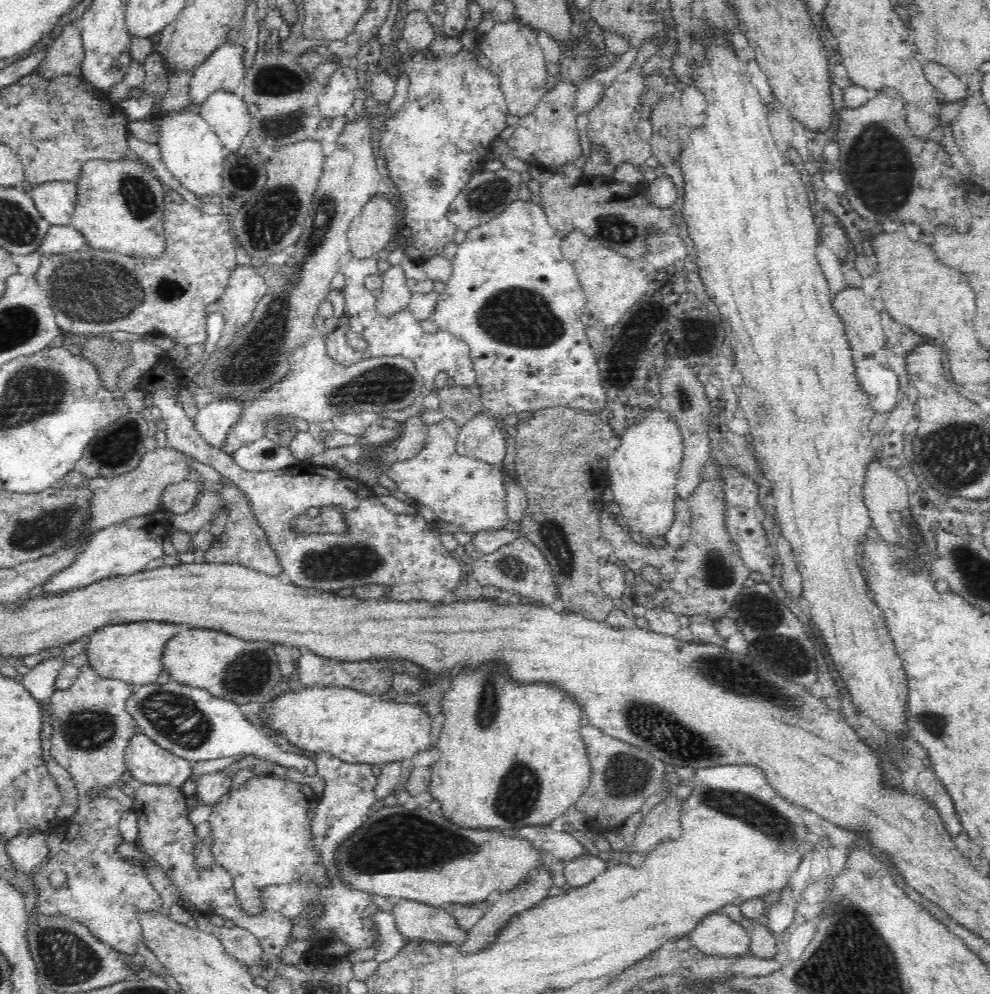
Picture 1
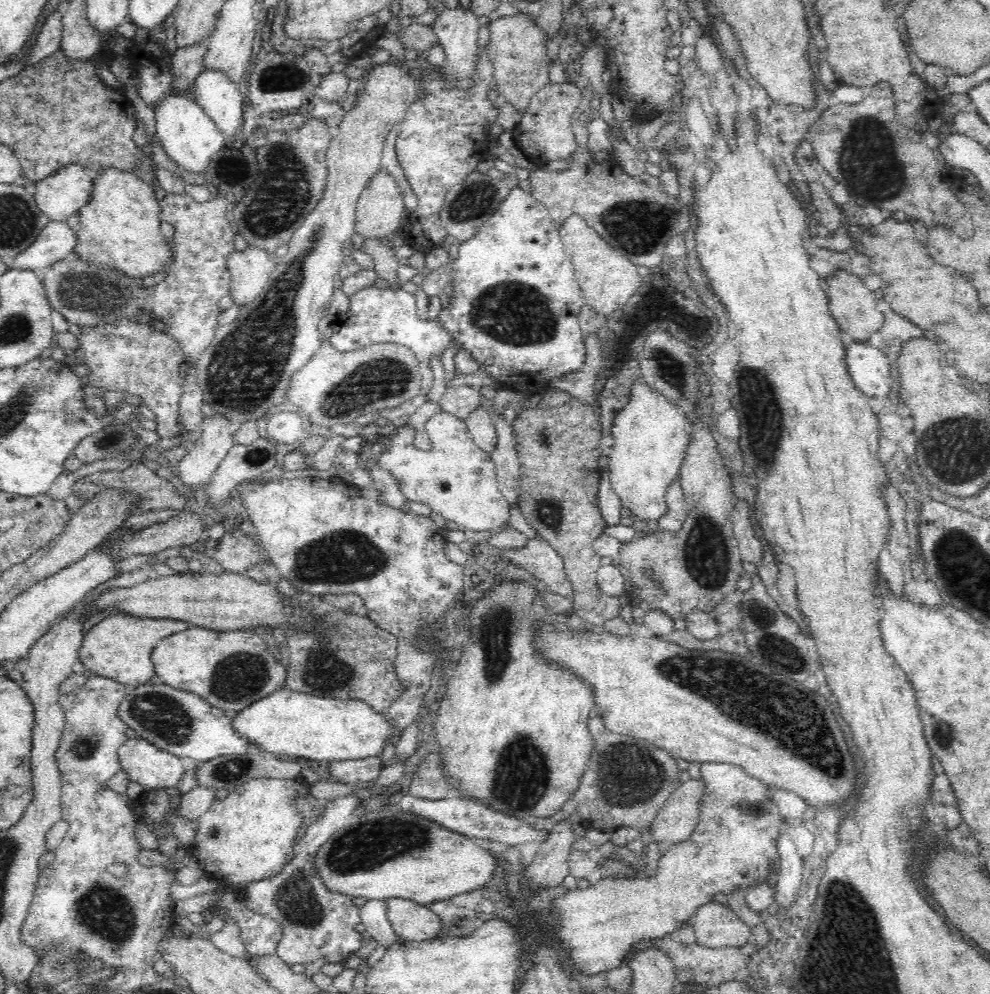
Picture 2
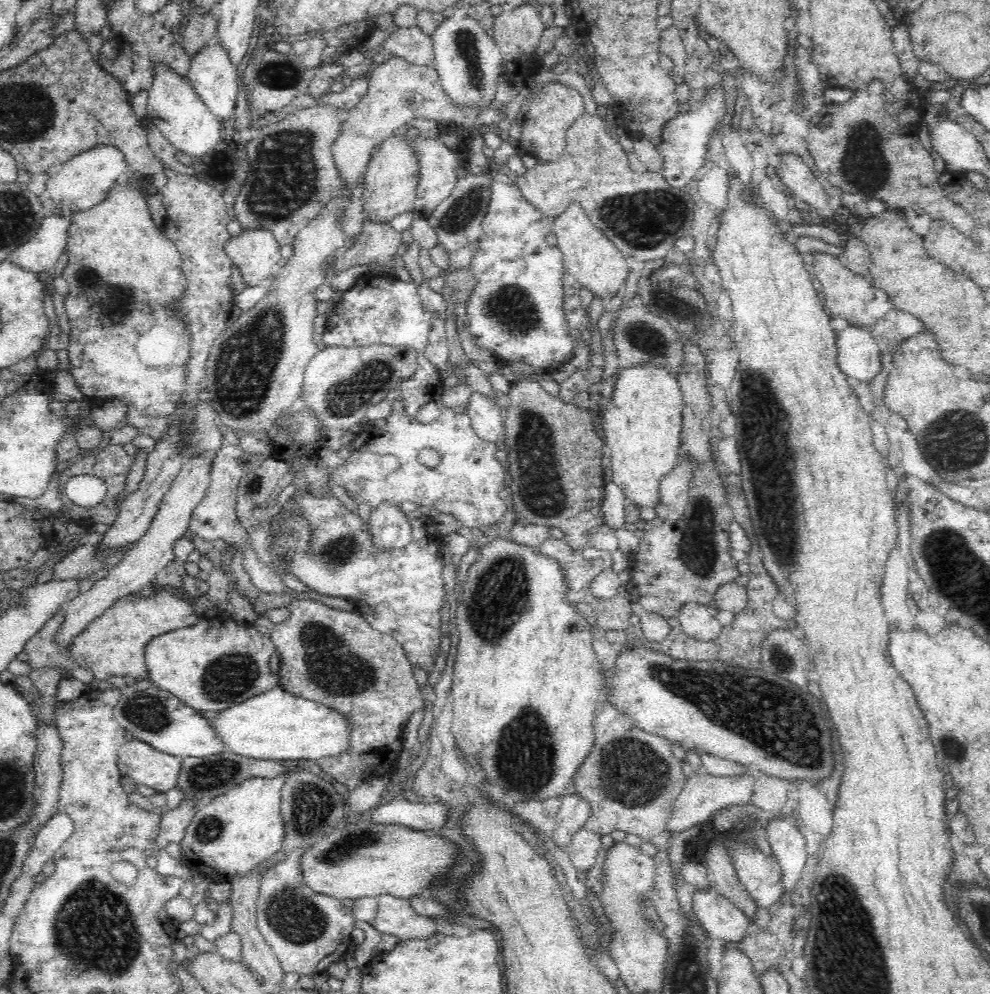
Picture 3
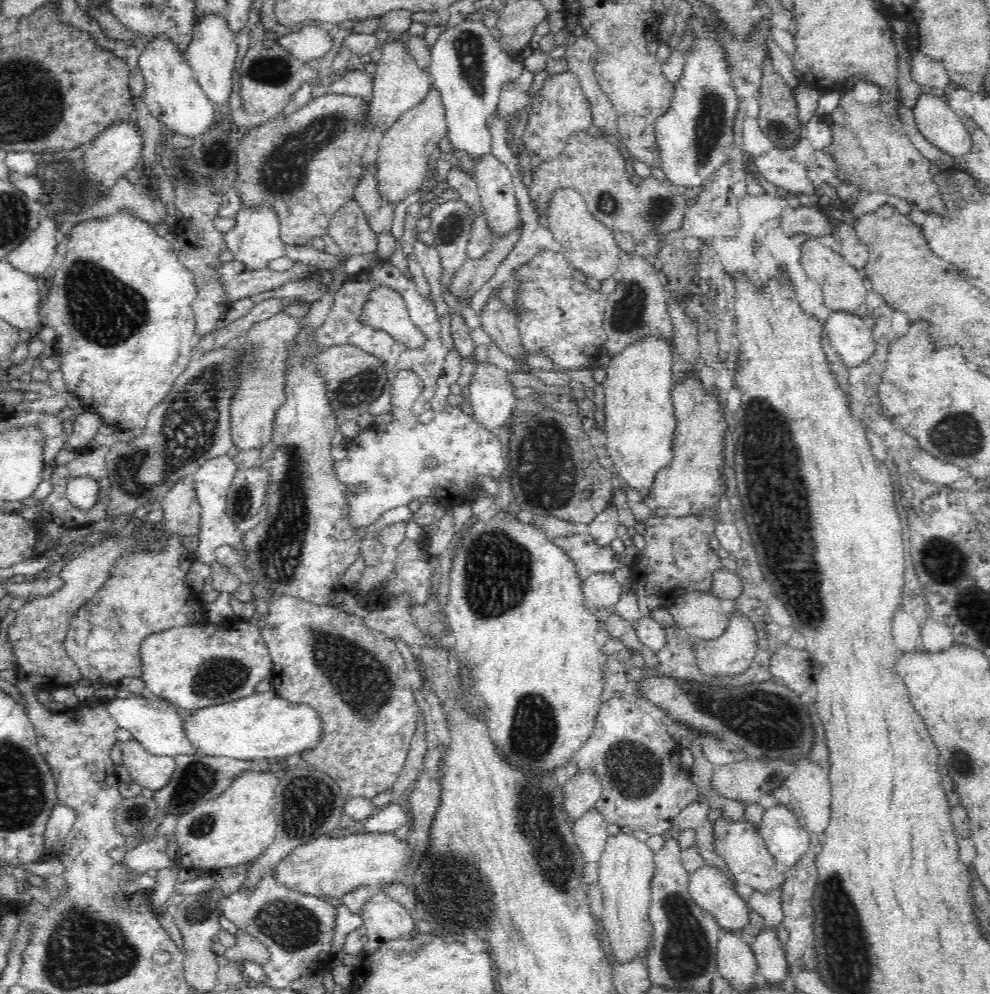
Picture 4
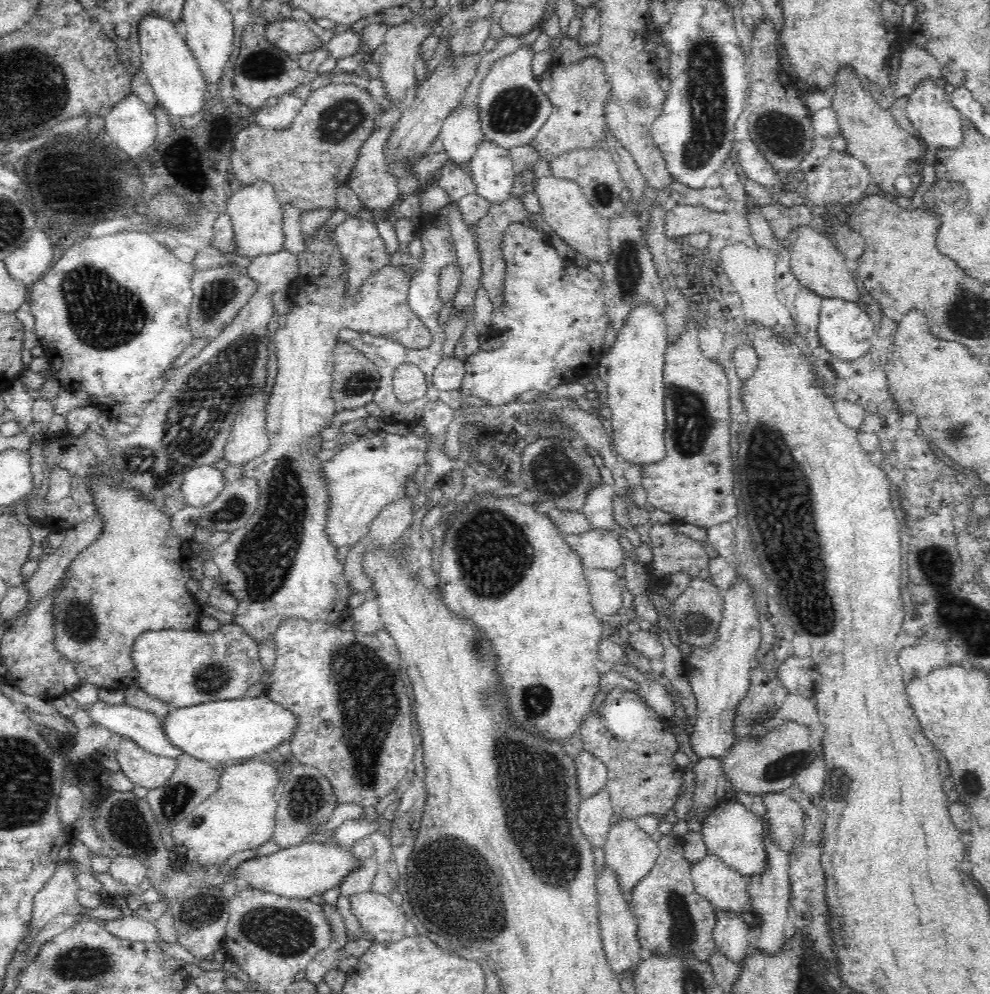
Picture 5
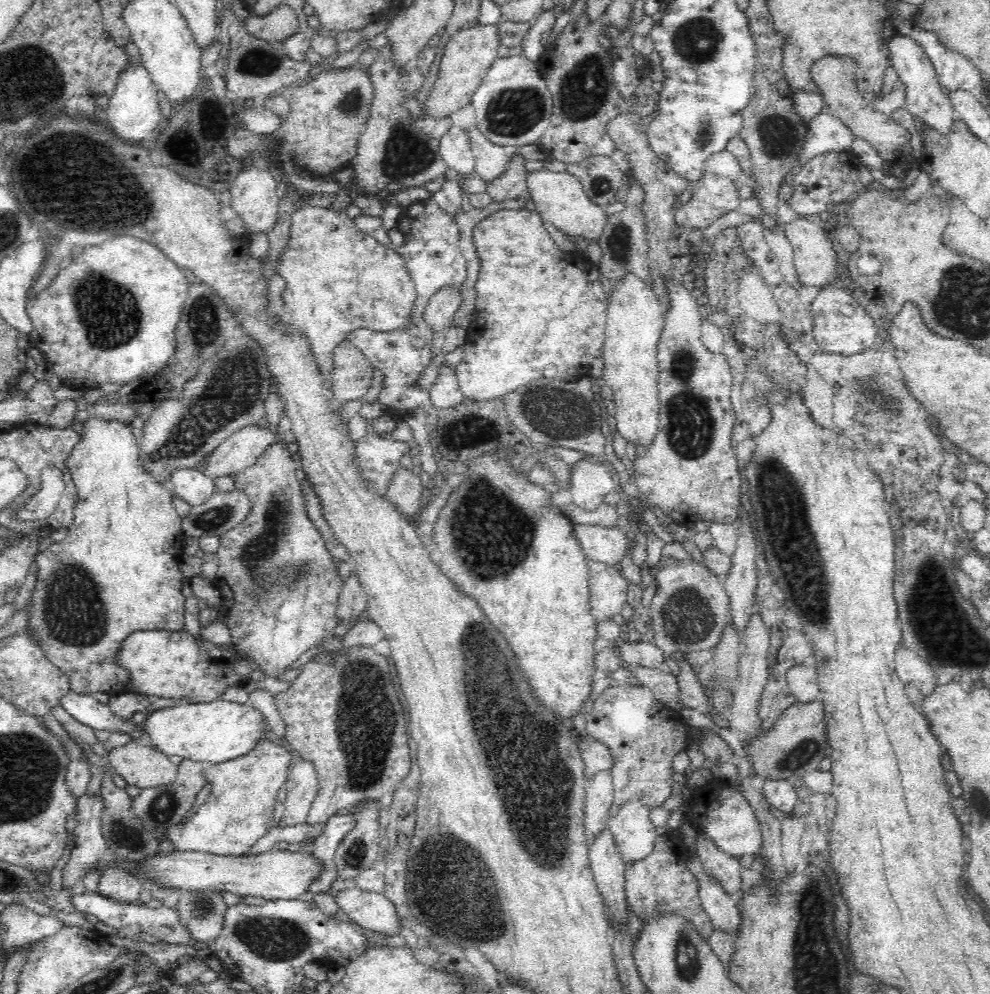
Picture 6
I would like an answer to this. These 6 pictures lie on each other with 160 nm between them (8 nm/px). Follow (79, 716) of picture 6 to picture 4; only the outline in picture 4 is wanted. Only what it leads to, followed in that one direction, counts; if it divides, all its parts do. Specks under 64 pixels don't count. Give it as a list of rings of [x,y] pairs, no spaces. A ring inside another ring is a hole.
[[[142,693],[141,696],[122,699],[116,696],[107,706],[109,713],[116,719],[118,726],[129,730],[146,750],[158,756],[193,755],[198,747],[190,741],[186,733],[186,721],[174,703],[154,694]]]

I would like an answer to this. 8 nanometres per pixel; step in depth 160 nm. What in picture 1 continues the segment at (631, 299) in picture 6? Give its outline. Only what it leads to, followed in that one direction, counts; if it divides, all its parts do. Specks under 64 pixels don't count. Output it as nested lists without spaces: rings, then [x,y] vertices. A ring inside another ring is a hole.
[[[658,408],[648,410],[646,418],[640,418],[628,426],[621,435],[621,446],[608,456],[606,483],[613,492],[613,500],[620,506],[630,532],[638,532],[644,538],[664,538],[676,520],[674,483],[683,457],[684,442],[673,417]]]

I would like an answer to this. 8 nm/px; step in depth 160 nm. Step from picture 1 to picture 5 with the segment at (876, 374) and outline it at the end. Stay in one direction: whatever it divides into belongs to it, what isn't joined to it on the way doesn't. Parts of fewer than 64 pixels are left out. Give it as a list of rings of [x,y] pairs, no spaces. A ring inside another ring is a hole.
[[[824,299],[821,309],[820,325],[816,335],[820,344],[828,349],[838,360],[851,361],[860,358],[870,352],[872,348],[872,336],[875,326],[857,303],[850,303],[837,299]]]

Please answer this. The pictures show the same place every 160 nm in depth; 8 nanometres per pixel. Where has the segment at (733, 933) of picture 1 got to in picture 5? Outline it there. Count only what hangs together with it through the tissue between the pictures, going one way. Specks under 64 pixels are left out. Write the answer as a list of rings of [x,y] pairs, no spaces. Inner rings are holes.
[[[707,854],[692,865],[691,879],[696,894],[708,900],[716,912],[724,911],[738,918],[742,912],[753,912],[746,880],[717,856]]]

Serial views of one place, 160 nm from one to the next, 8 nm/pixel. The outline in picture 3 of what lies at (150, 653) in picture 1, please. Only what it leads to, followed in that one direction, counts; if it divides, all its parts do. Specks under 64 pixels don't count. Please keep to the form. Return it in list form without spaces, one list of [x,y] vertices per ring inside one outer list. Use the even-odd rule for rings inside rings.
[[[184,536],[175,542],[174,547],[175,560],[152,580],[156,586],[155,594],[147,598],[127,595],[118,599],[93,620],[82,634],[78,634],[70,646],[70,654],[76,665],[89,668],[96,680],[106,680],[108,684],[121,689],[123,694],[133,693],[136,682],[148,679],[145,650],[150,640],[178,628],[194,626],[203,617],[196,612],[190,600],[178,593],[185,574],[184,564],[190,560],[189,555],[195,550],[193,539]]]

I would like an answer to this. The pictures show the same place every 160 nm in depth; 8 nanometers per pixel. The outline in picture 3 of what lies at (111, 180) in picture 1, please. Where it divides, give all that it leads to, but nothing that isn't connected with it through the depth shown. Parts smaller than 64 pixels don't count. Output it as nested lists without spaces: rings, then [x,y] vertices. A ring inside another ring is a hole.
[[[116,180],[116,183],[109,188],[105,199],[102,199],[100,204],[95,204],[92,208],[85,211],[74,213],[68,228],[70,238],[68,238],[66,254],[68,254],[69,258],[61,275],[68,282],[68,294],[70,294],[68,301],[65,301],[67,314],[70,314],[68,317],[72,330],[69,334],[70,348],[68,348],[68,356],[71,365],[69,372],[74,376],[80,391],[88,399],[93,397],[102,399],[117,398],[125,401],[128,404],[127,415],[125,416],[127,424],[137,427],[142,434],[152,437],[152,439],[158,442],[167,437],[168,424],[170,424],[170,417],[168,416],[172,416],[176,411],[178,400],[185,389],[186,364],[190,360],[190,333],[168,309],[168,306],[176,304],[176,300],[182,296],[181,290],[185,287],[180,251],[162,232],[162,229],[158,228],[154,221],[152,221],[152,214],[150,214],[146,198],[148,198],[148,193],[142,187],[132,185],[132,183],[120,183],[120,181]]]

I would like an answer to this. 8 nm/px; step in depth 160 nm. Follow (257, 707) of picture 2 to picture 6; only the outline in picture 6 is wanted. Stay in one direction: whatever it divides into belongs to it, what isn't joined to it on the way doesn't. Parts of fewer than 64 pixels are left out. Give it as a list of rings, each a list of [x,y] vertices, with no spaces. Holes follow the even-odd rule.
[[[214,700],[209,703],[180,703],[147,714],[144,729],[148,743],[156,749],[183,759],[192,759],[207,765],[226,763],[252,752],[260,740],[264,740],[269,725],[264,714],[251,702],[226,702]]]

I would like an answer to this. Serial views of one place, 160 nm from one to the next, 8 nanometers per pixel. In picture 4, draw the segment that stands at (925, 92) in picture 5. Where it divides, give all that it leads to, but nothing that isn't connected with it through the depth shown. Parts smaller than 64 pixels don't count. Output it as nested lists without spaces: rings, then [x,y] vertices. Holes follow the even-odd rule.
[[[925,90],[920,94],[918,103],[912,108],[918,130],[934,144],[938,150],[959,158],[972,152],[972,137],[955,111],[947,104],[945,97],[936,97]]]

